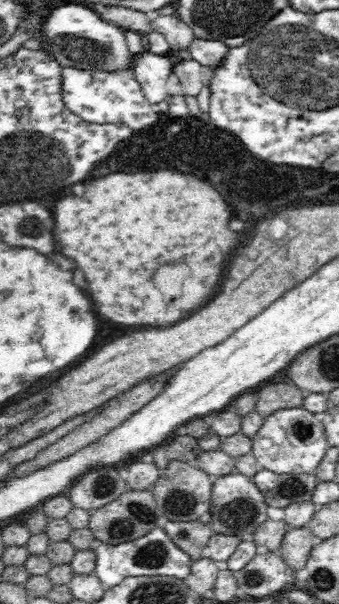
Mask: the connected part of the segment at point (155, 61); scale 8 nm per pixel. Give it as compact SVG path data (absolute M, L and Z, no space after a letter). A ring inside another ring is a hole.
M148 52L134 55L134 73L141 85L146 99L153 105L166 100L167 80L172 73L173 64L165 55Z

